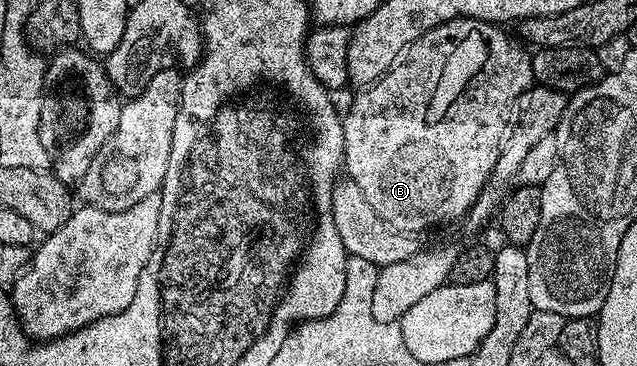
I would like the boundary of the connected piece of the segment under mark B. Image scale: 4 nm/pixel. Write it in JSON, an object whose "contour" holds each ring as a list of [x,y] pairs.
{"contour":[[[449,20],[447,23],[430,28],[420,40],[407,49],[405,55],[380,80],[366,85],[363,92],[351,104],[351,109],[343,116],[343,133],[345,134],[345,150],[343,151],[343,168],[346,175],[357,185],[361,194],[365,194],[365,202],[373,206],[376,216],[385,218],[389,226],[408,234],[423,232],[434,224],[443,224],[446,220],[466,217],[475,199],[487,185],[493,166],[497,162],[503,142],[513,123],[513,113],[516,111],[521,94],[532,87],[535,75],[531,69],[531,56],[522,43],[514,44],[506,36],[502,27],[486,24],[483,20]]]}

